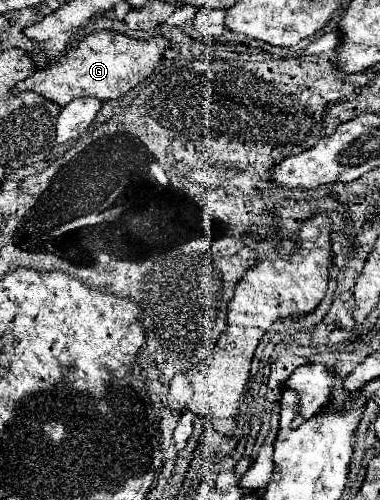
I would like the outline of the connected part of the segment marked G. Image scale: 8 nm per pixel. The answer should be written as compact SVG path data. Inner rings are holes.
M97 31L97 33L91 33L87 35L83 41L79 41L77 47L71 47L67 49L53 65L49 65L47 69L39 69L37 73L29 75L27 79L19 81L17 83L17 93L21 91L35 91L43 97L47 97L49 101L57 103L59 107L65 107L71 99L75 97L99 97L103 101L109 101L109 99L117 99L121 95L125 95L129 89L133 89L135 85L139 85L145 77L149 77L153 73L153 69L157 67L157 63L163 59L163 53L169 49L169 41L167 37L159 35L159 37L151 37L151 39L135 39L135 37L129 37L129 35L123 35L119 31Z

